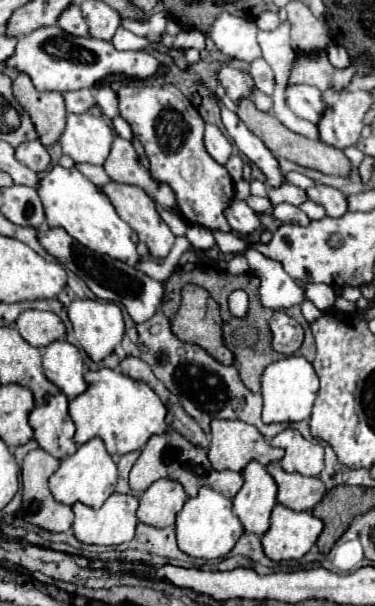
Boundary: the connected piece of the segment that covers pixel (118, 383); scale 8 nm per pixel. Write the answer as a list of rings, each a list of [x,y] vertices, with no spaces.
[[[101,368],[101,370],[93,370],[93,372],[89,370],[85,374],[85,382],[87,382],[87,390],[69,402],[69,416],[77,428],[75,430],[77,444],[85,444],[91,438],[101,438],[105,442],[105,448],[109,454],[127,454],[127,452],[143,448],[145,442],[153,434],[163,434],[167,430],[167,424],[165,424],[167,410],[165,410],[163,402],[159,400],[159,396],[145,382],[133,380],[111,368]]]

